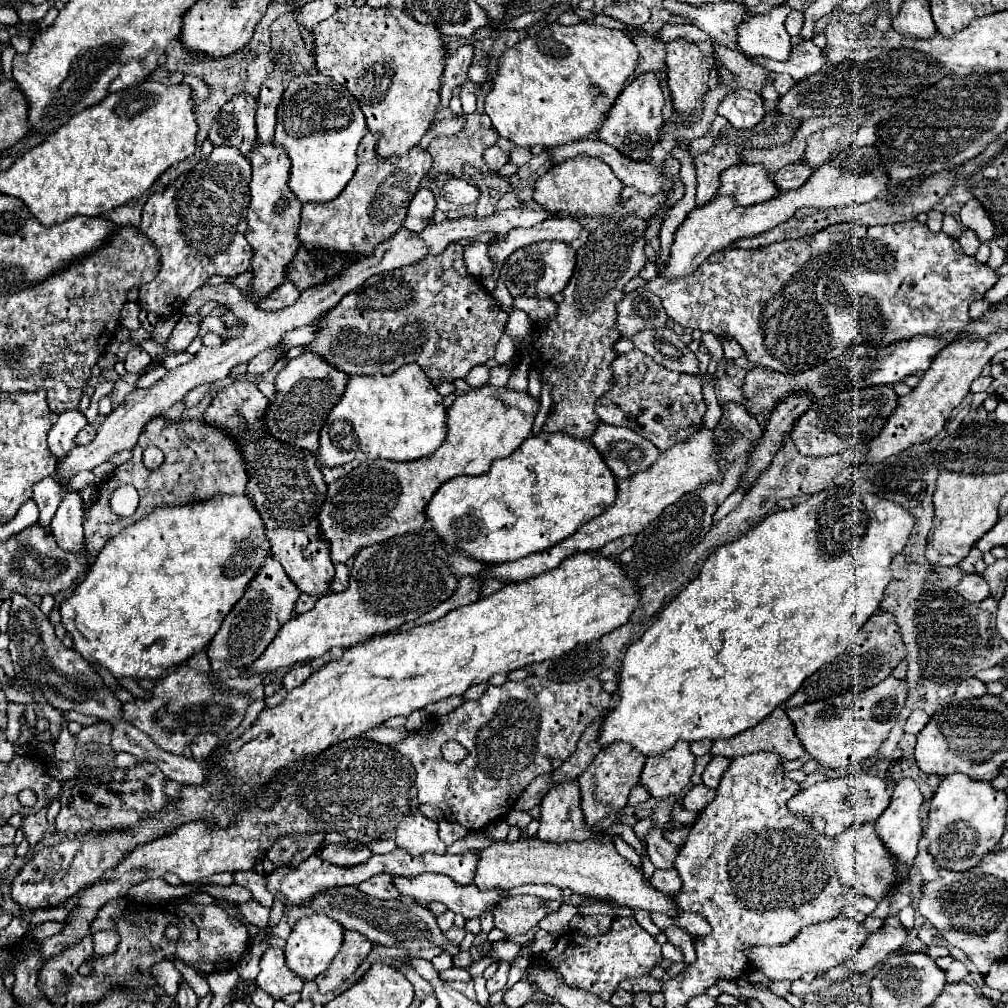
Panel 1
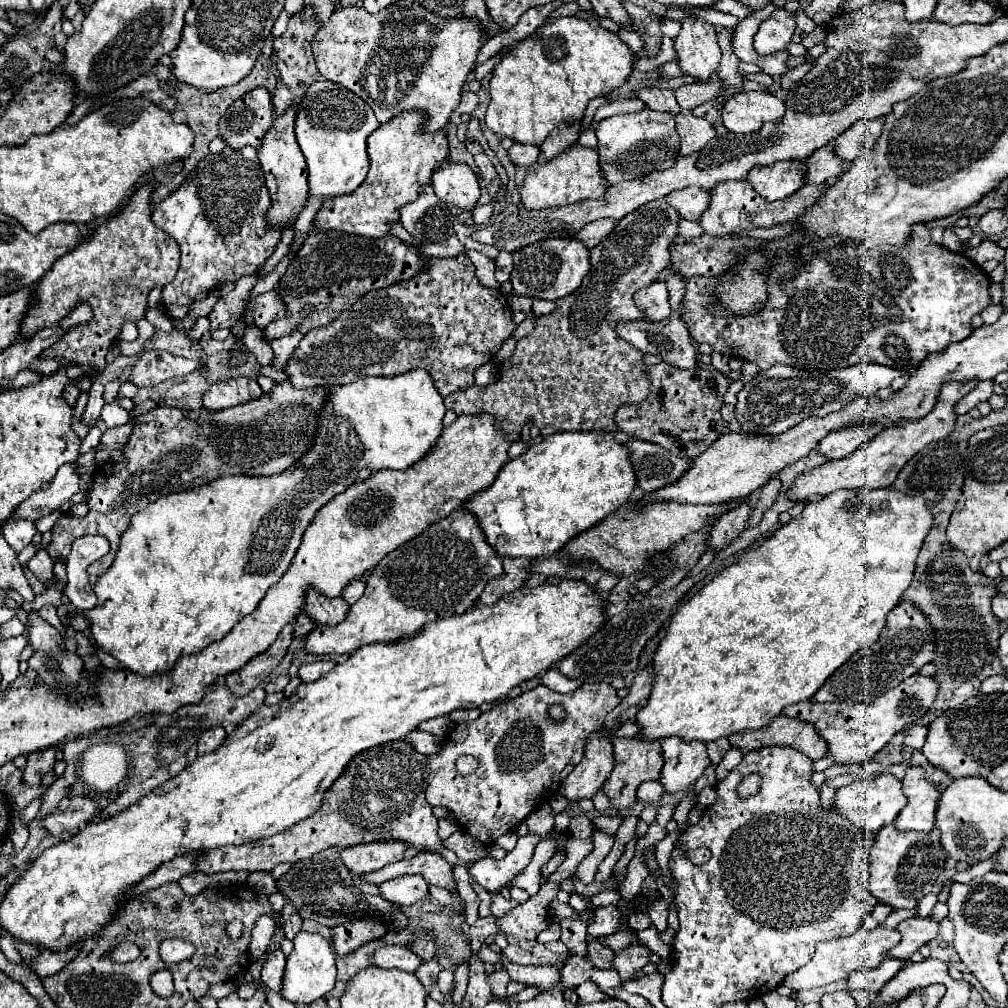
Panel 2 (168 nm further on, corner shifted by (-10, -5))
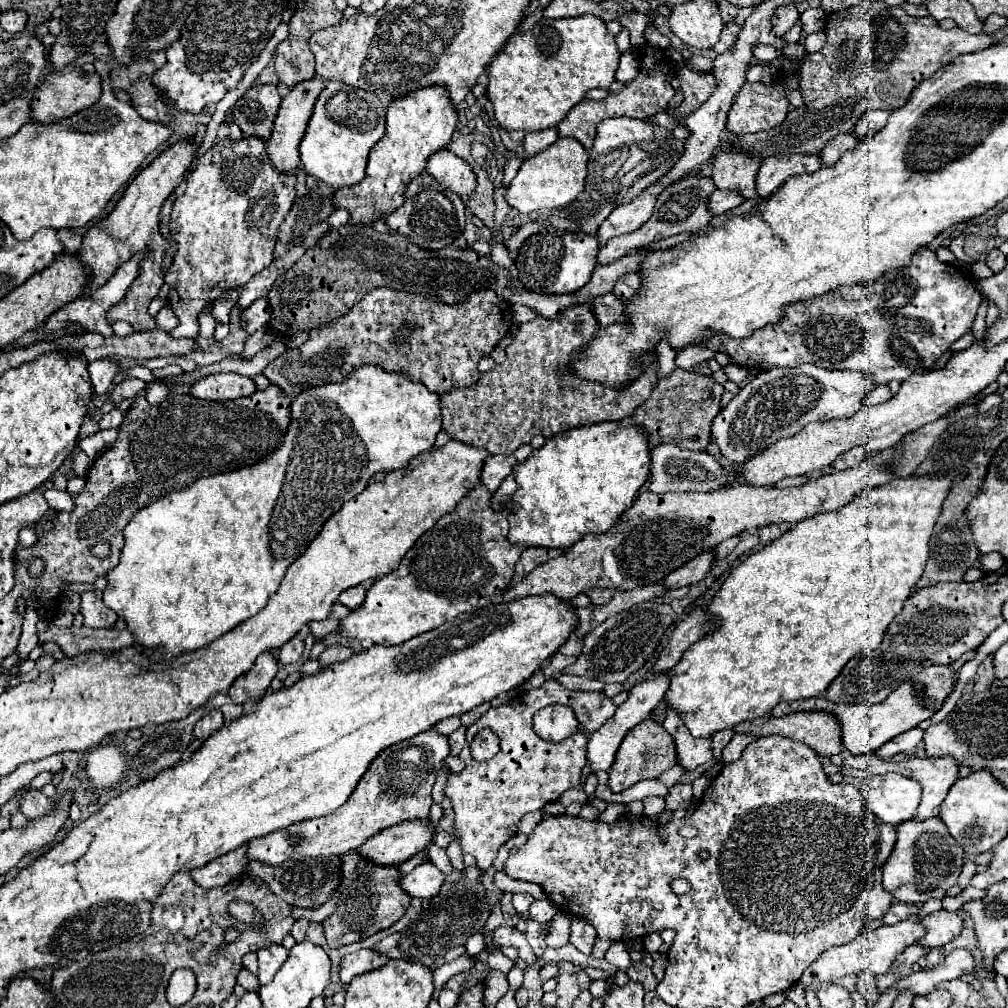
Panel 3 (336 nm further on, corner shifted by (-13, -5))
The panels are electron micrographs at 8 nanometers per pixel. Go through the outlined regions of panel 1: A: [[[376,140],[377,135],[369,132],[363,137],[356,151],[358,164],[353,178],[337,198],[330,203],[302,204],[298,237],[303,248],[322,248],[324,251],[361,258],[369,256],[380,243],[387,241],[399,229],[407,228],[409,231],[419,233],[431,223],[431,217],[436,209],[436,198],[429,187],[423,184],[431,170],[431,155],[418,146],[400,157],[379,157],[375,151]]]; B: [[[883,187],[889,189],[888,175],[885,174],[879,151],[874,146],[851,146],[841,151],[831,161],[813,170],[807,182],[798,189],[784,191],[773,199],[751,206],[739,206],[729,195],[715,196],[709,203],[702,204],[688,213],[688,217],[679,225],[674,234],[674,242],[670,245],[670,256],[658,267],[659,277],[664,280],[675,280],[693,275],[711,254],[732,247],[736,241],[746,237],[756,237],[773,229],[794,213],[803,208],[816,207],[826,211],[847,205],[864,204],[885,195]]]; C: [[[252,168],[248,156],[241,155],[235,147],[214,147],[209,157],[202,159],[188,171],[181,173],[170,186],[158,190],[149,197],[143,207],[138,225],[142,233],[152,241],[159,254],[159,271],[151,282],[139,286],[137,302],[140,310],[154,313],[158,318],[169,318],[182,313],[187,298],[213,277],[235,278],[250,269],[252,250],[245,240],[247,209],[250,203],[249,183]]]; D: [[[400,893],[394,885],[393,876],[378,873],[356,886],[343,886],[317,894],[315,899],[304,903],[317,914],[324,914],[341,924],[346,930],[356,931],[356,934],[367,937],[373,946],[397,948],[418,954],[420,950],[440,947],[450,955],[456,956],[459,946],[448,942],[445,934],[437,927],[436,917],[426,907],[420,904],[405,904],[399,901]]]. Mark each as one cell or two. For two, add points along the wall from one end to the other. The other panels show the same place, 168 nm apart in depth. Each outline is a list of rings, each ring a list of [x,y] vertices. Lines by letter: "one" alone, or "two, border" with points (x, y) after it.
A: two, border (423, 184), (416, 190), (408, 204), (406, 217), (403, 220), (404, 227)
B: one
C: one
D: two, border (356, 886), (363, 894), (379, 898), (397, 899)

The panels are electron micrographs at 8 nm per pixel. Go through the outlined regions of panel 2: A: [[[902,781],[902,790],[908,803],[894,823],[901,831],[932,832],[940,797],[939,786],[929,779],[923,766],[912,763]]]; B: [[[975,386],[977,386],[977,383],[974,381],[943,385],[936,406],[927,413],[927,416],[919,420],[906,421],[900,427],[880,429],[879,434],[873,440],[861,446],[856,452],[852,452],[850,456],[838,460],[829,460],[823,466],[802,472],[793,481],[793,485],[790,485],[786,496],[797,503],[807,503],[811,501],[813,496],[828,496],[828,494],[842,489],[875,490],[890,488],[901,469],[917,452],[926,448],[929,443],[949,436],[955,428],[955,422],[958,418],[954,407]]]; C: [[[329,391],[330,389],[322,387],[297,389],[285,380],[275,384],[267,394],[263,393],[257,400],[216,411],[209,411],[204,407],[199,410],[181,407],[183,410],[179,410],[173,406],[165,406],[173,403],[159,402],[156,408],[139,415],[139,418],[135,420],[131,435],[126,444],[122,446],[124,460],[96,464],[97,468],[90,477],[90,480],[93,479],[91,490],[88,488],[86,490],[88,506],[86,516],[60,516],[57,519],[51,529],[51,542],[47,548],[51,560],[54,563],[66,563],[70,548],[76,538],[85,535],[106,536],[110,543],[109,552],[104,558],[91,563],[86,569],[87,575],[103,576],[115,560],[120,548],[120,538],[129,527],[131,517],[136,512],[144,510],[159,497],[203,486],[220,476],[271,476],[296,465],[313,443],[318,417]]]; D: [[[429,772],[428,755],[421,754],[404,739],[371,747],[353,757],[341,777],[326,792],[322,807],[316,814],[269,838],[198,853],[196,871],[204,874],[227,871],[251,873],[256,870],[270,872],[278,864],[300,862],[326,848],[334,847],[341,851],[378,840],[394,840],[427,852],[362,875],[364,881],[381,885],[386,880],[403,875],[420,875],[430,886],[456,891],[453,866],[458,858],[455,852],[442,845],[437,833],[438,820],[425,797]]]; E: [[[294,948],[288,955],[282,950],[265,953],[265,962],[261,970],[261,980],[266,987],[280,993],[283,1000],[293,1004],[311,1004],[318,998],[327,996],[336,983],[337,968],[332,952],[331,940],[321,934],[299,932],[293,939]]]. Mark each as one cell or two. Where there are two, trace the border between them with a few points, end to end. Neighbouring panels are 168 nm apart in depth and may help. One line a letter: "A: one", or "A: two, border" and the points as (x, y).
A: one
B: one
C: one
D: two, border (427, 852), (437, 852), (452, 866)
E: two, border (286, 955), (280, 981), (280, 992)

